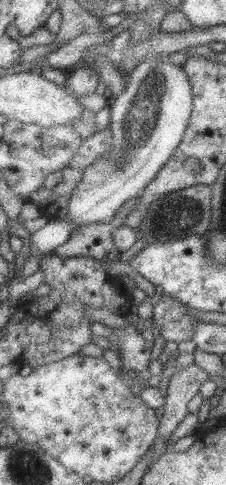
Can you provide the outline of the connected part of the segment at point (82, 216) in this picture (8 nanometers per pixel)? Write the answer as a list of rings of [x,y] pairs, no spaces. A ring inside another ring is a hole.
[[[172,57],[146,59],[127,75],[126,86],[126,90],[110,103],[112,150],[106,156],[99,156],[84,171],[68,203],[67,218],[48,220],[44,227],[32,234],[31,254],[40,251],[46,256],[54,252],[68,240],[71,230],[82,223],[112,220],[126,200],[145,194],[145,186],[178,148],[193,111],[192,87],[184,66],[176,64]]]

